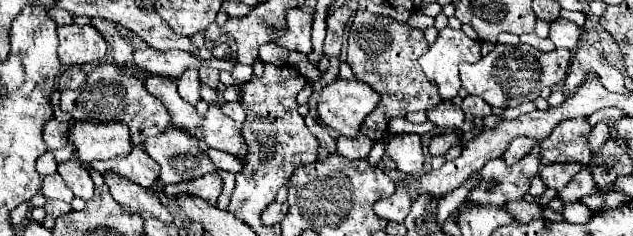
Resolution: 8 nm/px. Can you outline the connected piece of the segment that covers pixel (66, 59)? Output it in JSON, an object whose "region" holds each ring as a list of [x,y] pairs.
{"region":[[[61,26],[57,28],[59,36],[59,60],[65,66],[73,64],[91,64],[103,60],[107,52],[105,38],[93,26]]]}

